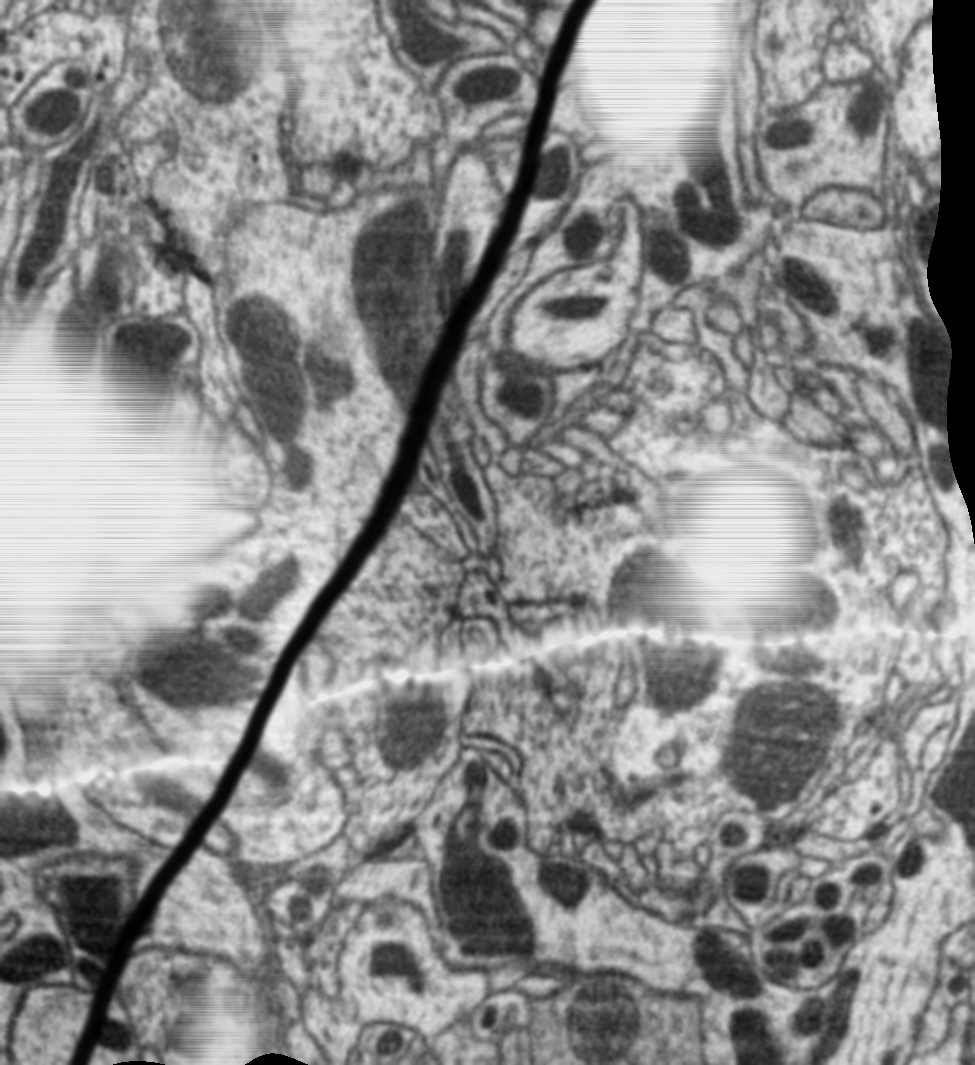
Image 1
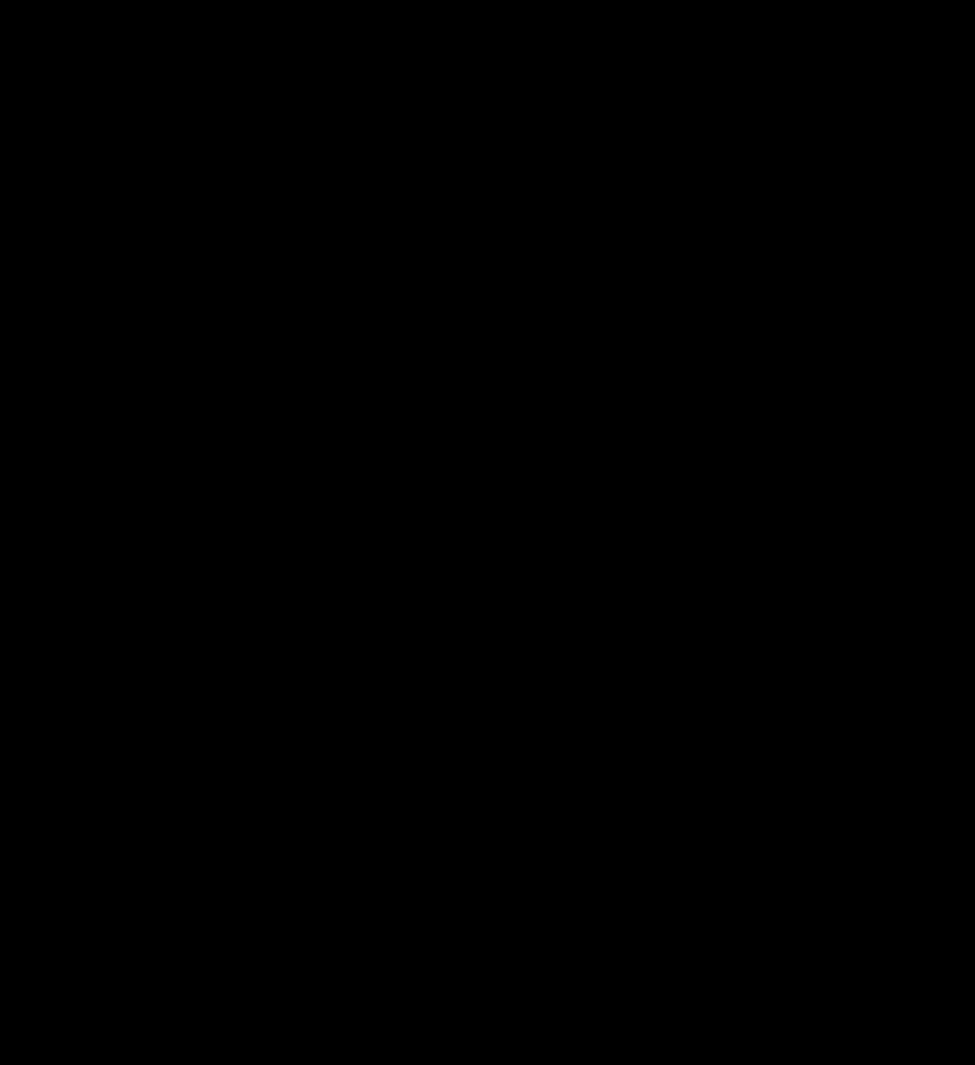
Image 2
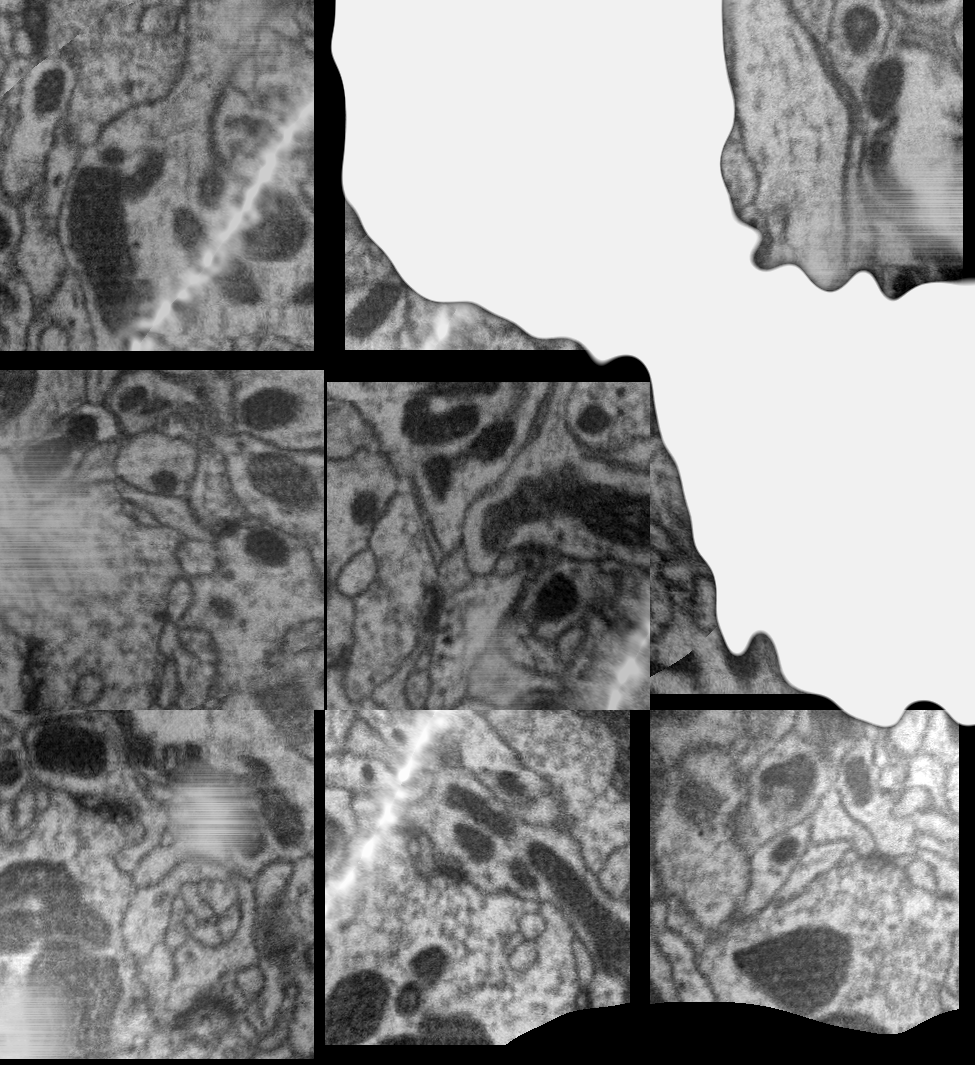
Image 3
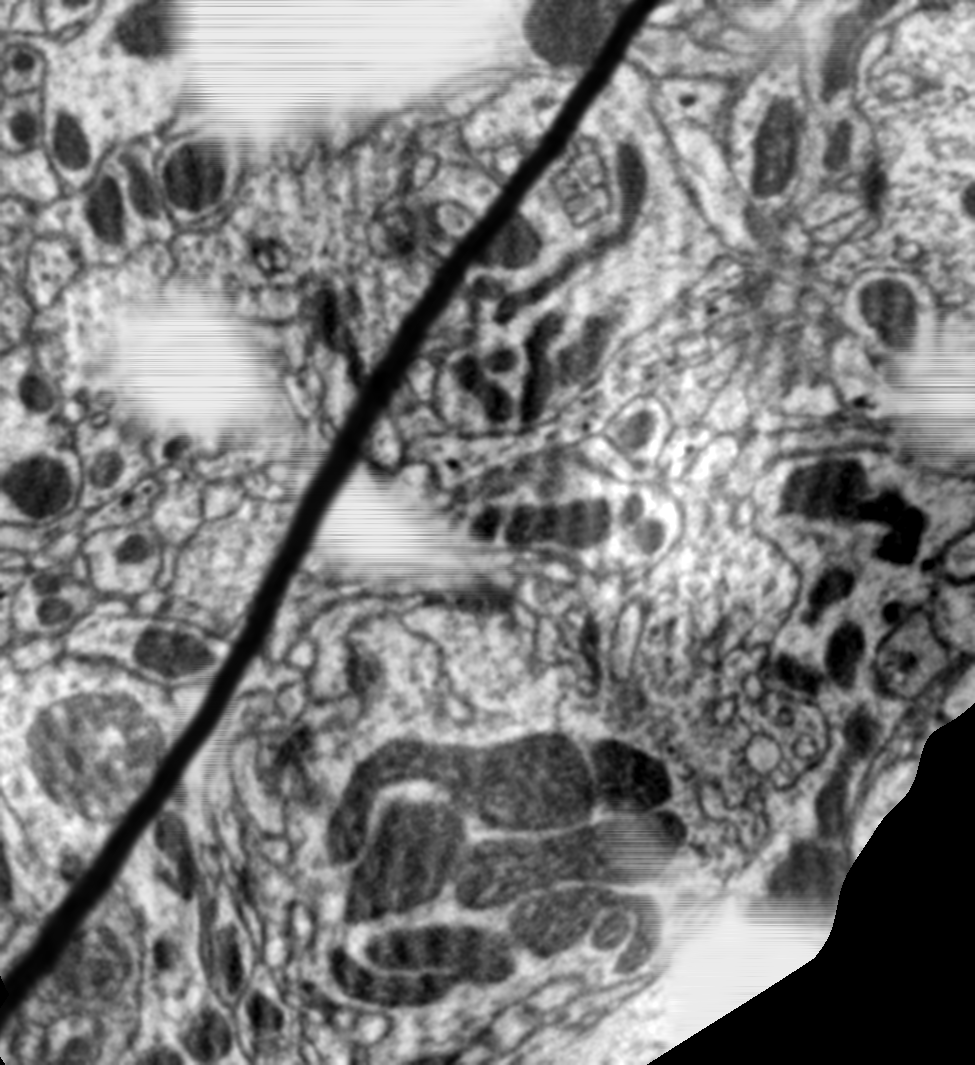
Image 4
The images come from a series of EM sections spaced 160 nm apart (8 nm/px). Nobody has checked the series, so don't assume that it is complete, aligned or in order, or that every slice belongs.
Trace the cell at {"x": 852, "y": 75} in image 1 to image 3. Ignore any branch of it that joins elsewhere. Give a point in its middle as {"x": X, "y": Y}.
{"x": 356, "y": 575}

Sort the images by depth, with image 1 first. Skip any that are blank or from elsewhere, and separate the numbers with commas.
1, 3, 4

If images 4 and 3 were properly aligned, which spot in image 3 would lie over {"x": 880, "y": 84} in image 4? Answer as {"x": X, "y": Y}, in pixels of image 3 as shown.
{"x": 542, "y": 931}

